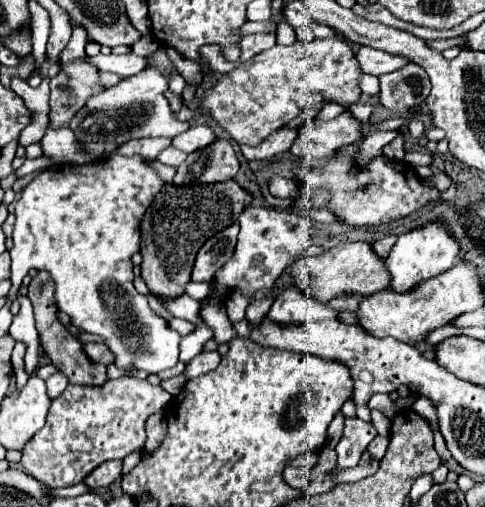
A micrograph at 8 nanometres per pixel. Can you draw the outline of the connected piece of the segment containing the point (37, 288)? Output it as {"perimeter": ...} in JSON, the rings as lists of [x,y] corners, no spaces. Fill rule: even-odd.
{"perimeter":[[[38,271],[38,275],[32,279],[32,283],[28,287],[28,297],[34,305],[36,329],[38,329],[38,335],[42,339],[42,347],[44,347],[46,355],[52,359],[52,363],[70,379],[70,383],[78,383],[78,385],[104,383],[108,379],[106,377],[106,365],[90,363],[88,355],[82,351],[82,343],[78,343],[78,339],[58,319],[58,307],[54,303],[54,281],[50,279],[50,273]],[[78,349],[80,349],[80,355],[78,355]]]}

